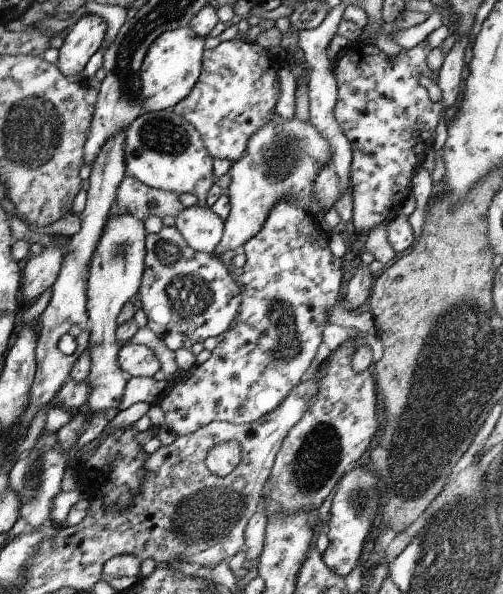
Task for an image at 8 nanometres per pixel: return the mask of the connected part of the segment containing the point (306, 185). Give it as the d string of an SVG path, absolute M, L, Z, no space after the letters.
M273 114L271 122L267 122L249 139L245 154L231 165L228 172L231 176L228 187L231 212L225 218L223 236L213 254L222 260L222 255L229 250L240 252L259 233L269 216L269 210L273 210L279 198L289 196L291 200L297 200L299 206L309 208L312 185L319 170L329 160L329 142L313 124L301 122L295 117L293 120L283 120L279 114Z

